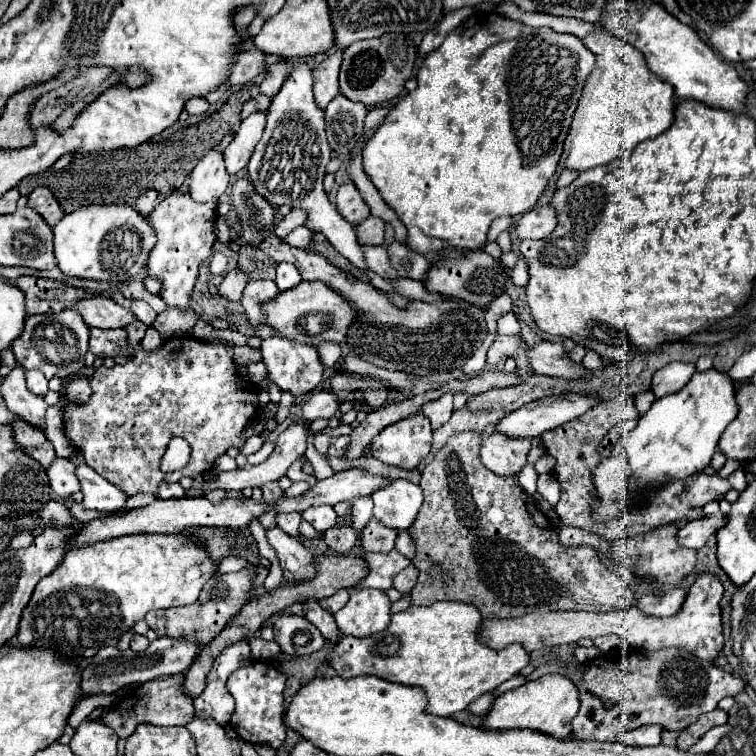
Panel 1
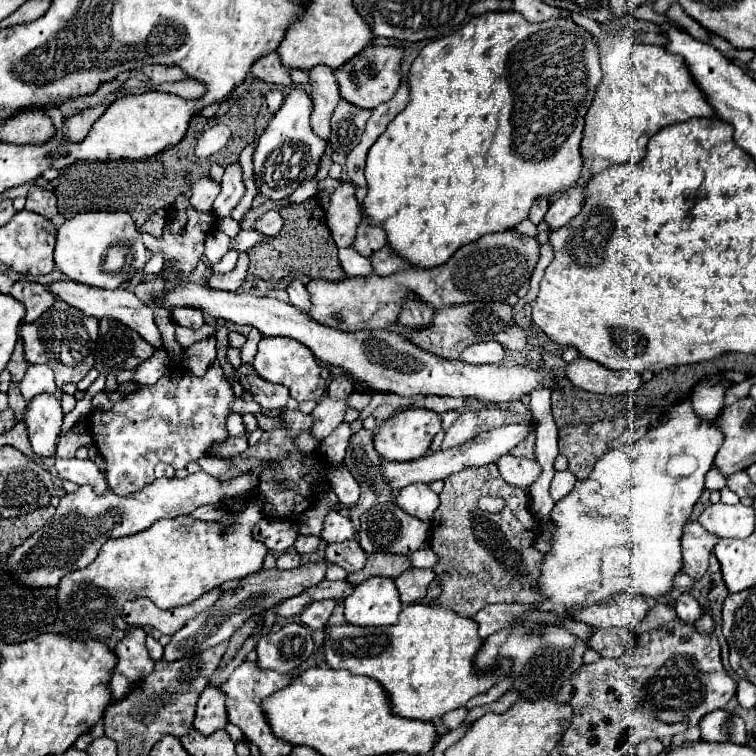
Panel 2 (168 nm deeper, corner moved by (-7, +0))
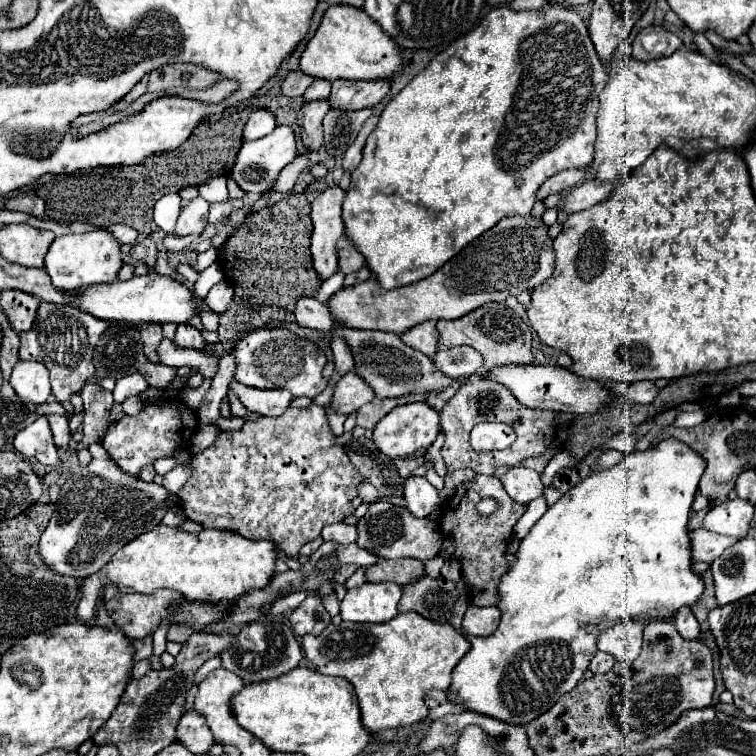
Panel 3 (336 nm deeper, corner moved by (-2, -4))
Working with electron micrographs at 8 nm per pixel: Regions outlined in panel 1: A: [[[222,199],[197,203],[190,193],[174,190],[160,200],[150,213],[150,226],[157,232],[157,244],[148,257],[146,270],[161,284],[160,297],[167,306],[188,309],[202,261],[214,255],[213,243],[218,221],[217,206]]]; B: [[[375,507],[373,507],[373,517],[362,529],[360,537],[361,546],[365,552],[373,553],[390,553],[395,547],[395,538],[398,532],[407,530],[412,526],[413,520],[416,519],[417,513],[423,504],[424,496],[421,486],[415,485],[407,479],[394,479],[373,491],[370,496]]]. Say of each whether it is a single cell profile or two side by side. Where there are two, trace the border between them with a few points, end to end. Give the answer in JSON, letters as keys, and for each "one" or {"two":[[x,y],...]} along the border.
{"A":"one","B":{"two":[[372,518],[376,518],[398,531]]}}

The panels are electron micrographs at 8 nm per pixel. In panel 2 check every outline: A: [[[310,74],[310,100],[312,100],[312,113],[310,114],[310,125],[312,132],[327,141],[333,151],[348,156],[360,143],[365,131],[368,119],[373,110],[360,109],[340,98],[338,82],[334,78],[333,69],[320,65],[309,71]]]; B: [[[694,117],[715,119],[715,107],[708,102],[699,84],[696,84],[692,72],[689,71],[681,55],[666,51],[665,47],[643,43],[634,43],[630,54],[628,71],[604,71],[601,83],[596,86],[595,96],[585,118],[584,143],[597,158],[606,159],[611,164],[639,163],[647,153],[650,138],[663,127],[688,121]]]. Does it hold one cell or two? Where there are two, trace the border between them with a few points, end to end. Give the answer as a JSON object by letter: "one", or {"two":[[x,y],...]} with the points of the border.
{"A":{"two":[[341,99],[335,105],[331,114],[330,135],[327,142]]},"B":"one"}

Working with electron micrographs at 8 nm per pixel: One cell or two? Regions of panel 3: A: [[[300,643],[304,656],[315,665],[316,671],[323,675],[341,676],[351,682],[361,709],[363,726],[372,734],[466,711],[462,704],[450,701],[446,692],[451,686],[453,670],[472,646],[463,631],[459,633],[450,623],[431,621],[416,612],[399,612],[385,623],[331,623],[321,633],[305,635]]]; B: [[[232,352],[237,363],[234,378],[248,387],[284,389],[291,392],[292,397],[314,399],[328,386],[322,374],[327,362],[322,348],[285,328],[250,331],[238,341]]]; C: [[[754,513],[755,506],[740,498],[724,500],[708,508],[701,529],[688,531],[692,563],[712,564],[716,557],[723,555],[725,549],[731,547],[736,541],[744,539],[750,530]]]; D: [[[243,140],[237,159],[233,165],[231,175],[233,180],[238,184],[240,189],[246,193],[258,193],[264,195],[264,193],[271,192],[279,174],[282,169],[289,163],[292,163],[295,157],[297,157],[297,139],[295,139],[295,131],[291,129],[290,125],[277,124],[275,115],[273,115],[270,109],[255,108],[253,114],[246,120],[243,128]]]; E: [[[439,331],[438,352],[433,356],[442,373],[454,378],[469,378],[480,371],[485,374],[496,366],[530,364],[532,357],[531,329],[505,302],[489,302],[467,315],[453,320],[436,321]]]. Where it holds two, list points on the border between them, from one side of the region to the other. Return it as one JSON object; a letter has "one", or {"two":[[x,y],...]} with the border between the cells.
{"A":{"two":[[445,692],[434,689],[425,697],[425,703],[429,711],[426,717],[427,720]]},"B":"one","C":{"two":[[702,527],[720,533],[738,539]]},"D":{"two":[[278,124],[268,134],[244,141]]},"E":{"two":[[438,351],[456,345],[472,346],[480,353],[483,359],[483,365],[479,370]]}}

